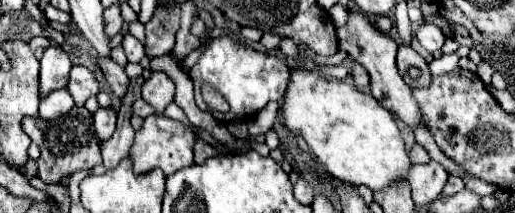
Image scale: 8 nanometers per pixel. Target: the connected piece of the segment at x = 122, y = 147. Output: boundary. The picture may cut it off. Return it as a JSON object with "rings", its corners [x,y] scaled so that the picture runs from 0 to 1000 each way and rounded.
{"rings":[[[254,376],[250,427],[243,455],[237,460],[235,502],[229,526],[227,601],[216,653],[200,662],[194,676],[196,723],[200,742],[200,775],[208,798],[221,793],[231,761],[250,723],[250,704],[260,662],[262,615],[252,577],[254,502],[260,474],[268,460],[268,427],[260,413],[264,404],[260,376]]]}

